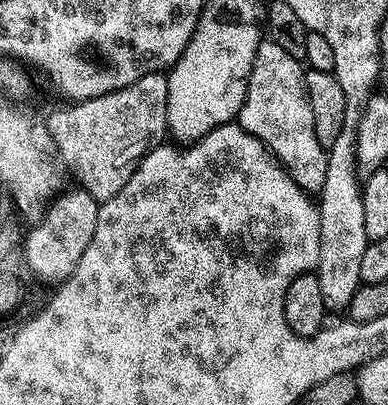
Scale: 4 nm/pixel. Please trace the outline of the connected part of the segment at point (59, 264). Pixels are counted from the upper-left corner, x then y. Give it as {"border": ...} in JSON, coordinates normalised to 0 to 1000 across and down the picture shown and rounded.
{"border":[[[211,467],[165,469],[131,501],[103,551],[88,553],[70,580],[70,593],[54,600],[64,659],[111,699],[149,704],[162,699],[198,664],[198,644],[229,615],[229,595],[240,595],[240,565],[250,565],[250,526],[258,494]]]}

